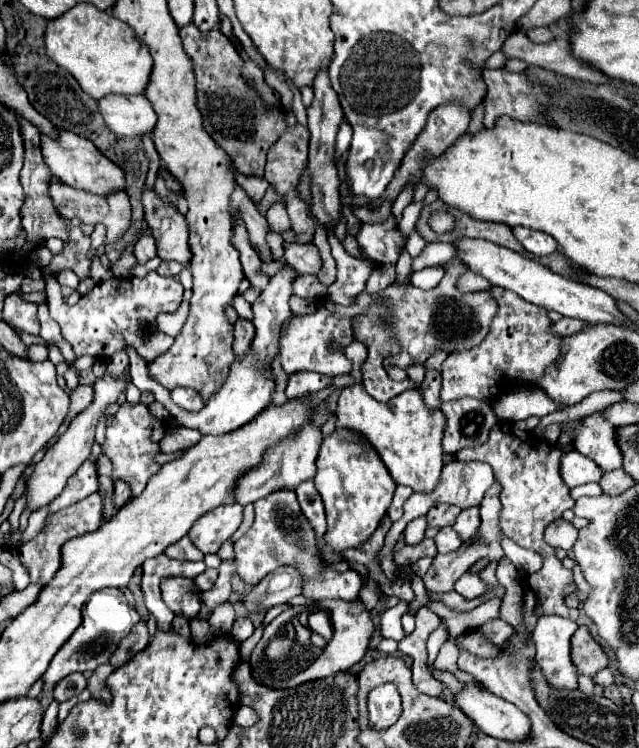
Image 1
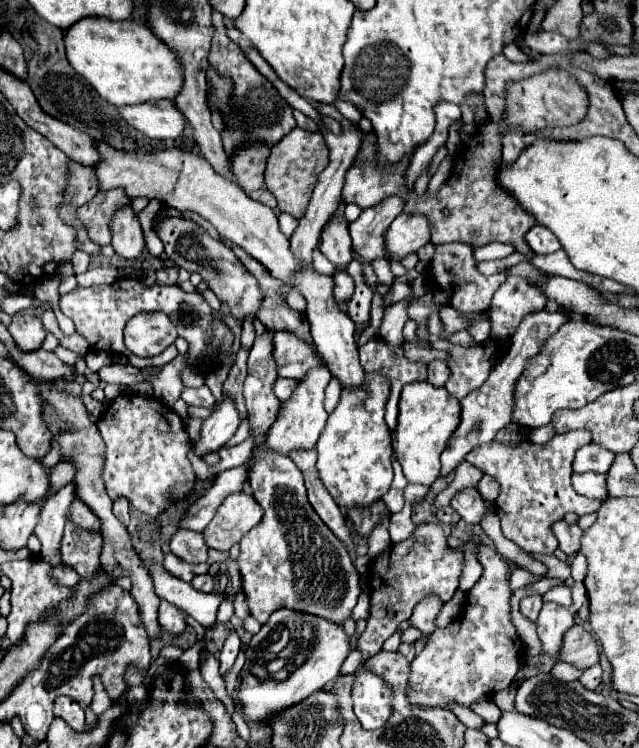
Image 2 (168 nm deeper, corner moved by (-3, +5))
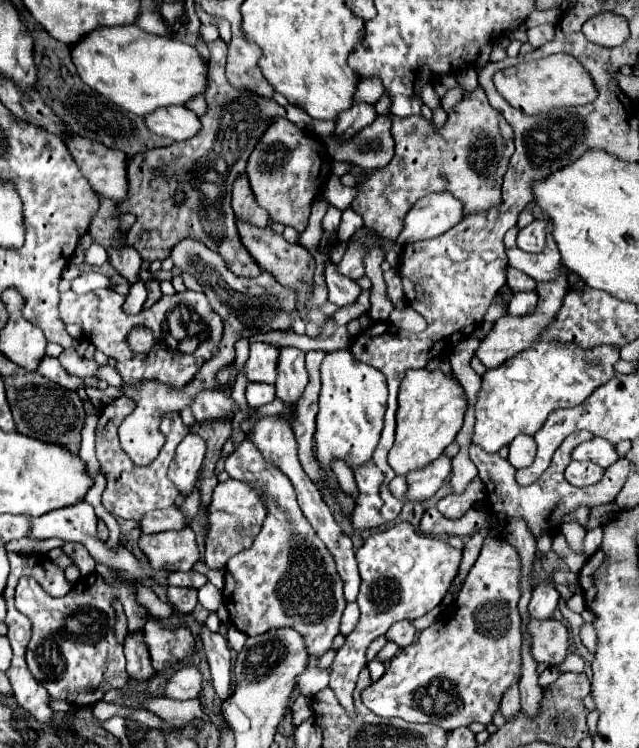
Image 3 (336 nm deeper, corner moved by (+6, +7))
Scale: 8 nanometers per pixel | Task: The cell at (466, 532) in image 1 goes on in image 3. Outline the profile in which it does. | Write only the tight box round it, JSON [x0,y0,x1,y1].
[362,537,522,731]

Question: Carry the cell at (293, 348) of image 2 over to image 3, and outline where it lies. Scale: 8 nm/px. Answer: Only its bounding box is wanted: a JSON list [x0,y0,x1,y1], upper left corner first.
[244,343,278,383]

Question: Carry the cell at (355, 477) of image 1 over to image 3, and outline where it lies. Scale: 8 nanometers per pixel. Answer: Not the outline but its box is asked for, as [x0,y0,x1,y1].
[316,349,386,467]

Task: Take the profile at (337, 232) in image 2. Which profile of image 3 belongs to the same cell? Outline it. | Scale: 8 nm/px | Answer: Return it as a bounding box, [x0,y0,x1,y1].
[326,263,362,307]

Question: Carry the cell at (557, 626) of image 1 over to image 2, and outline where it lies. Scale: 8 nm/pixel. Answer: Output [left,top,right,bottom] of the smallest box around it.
[537,603,575,659]

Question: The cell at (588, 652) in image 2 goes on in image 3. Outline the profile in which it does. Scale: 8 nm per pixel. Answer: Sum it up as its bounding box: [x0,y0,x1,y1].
[526,619,570,667]

